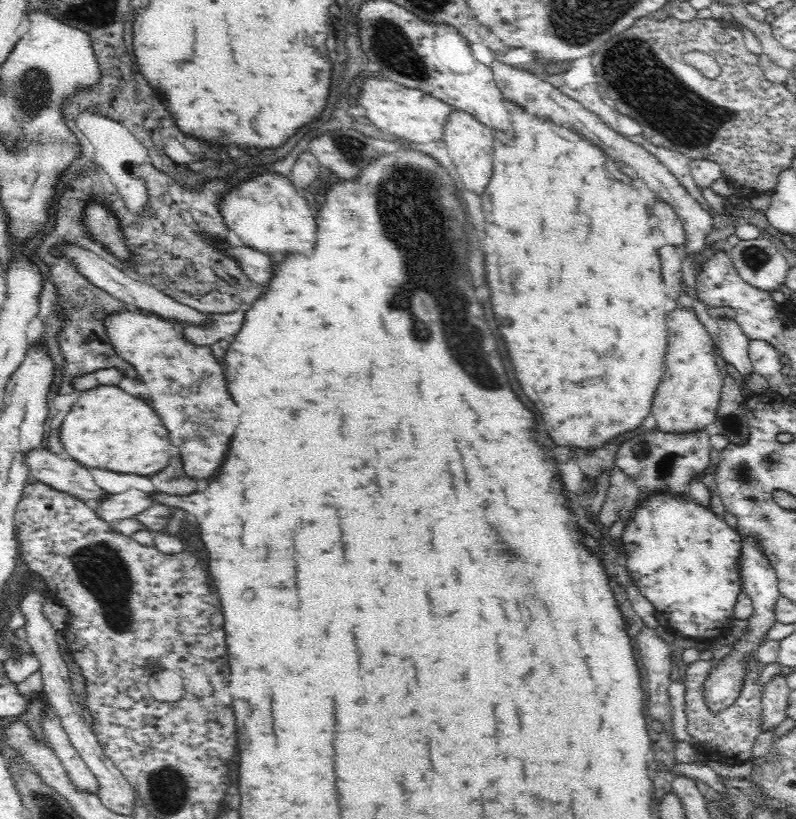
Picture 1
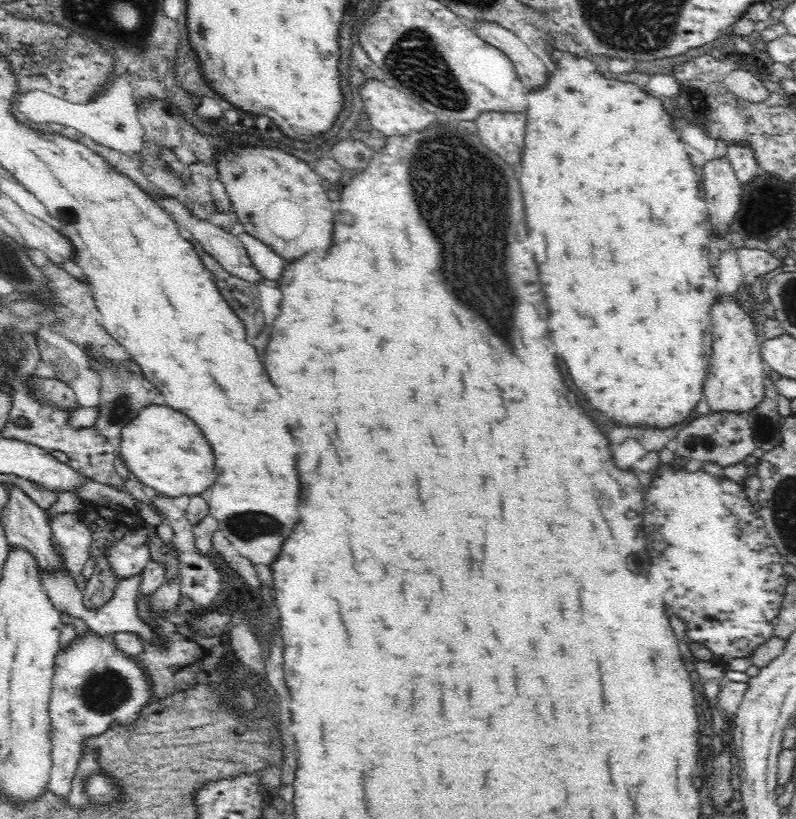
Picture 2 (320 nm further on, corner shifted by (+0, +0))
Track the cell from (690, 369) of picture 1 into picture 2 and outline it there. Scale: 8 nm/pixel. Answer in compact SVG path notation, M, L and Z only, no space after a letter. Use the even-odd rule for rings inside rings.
M725 296L710 308L710 350L705 368L701 398L712 413L746 414L756 408L764 396L769 370L760 359L760 336L754 319L748 316L733 298Z

